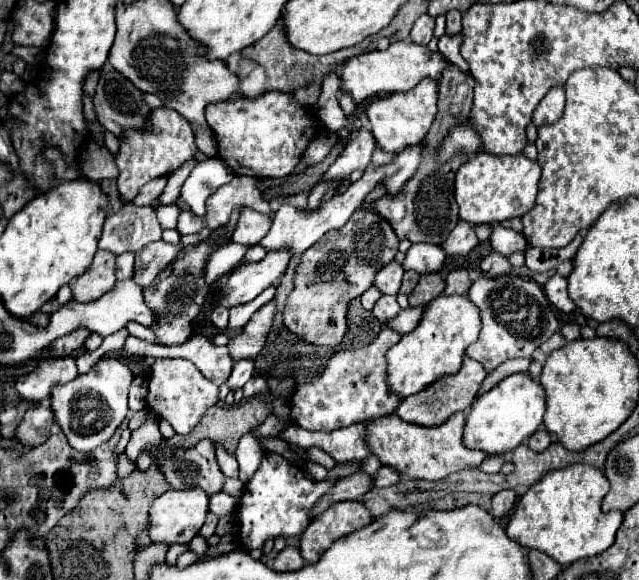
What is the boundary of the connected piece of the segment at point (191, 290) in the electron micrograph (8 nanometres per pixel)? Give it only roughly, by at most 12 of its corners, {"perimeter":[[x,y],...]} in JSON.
{"perimeter":[[224,226],[180,250],[144,288],[160,344],[180,346],[204,312],[204,266]]}

